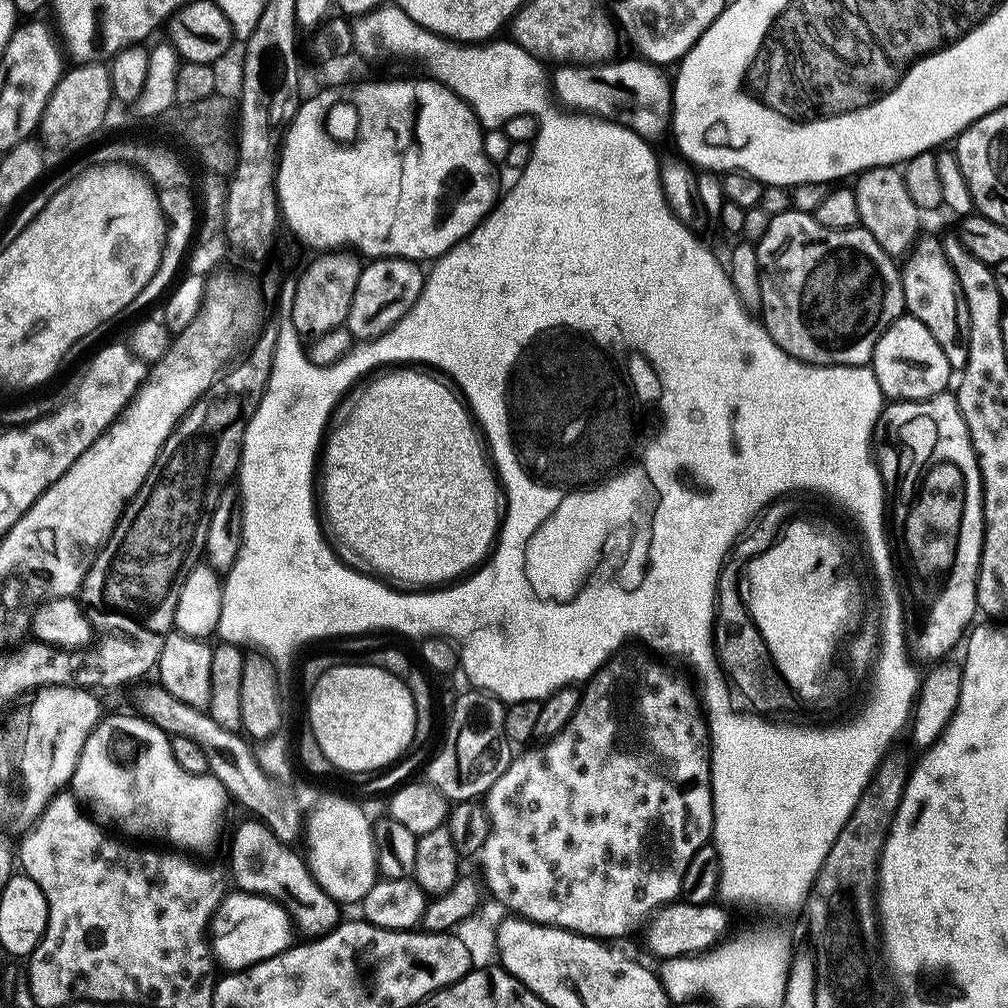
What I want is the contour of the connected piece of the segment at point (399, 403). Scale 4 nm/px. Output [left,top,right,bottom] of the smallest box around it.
[318,372,502,590]

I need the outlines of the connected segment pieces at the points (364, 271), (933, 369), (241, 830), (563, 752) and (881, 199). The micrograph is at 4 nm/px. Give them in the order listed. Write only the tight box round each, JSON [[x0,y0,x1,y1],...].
[[346,256,425,341],[870,314,954,402],[232,818,341,938],[478,654,712,938],[854,166,922,257]]

